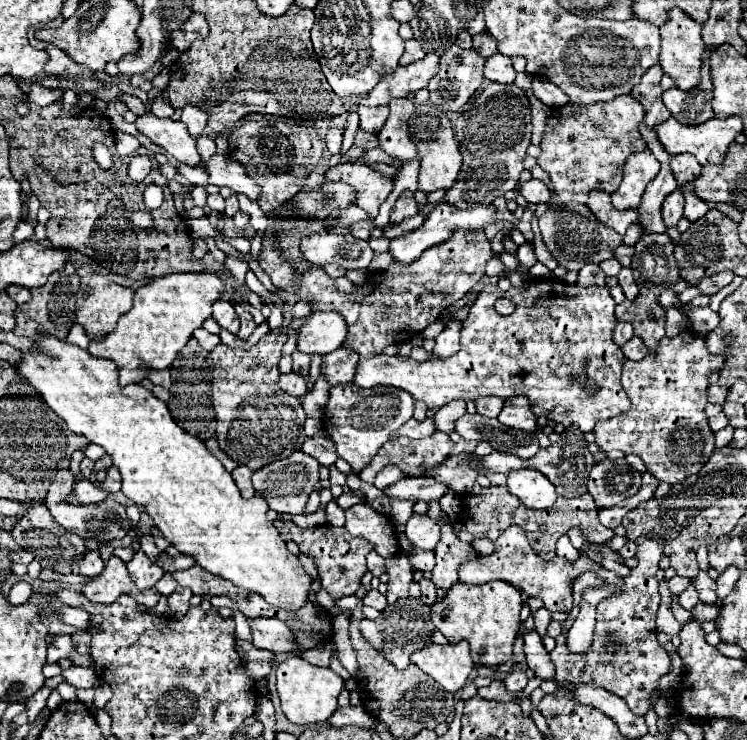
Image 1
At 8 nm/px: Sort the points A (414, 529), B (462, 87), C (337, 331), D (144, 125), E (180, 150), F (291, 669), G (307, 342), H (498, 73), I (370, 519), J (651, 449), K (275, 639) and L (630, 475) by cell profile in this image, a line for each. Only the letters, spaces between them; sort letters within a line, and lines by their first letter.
A
B
C G
D E
F
H
I
J
K
L

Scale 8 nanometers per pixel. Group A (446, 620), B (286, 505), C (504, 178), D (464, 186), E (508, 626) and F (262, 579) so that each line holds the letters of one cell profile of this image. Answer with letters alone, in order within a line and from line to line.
A E
B
C D
F

